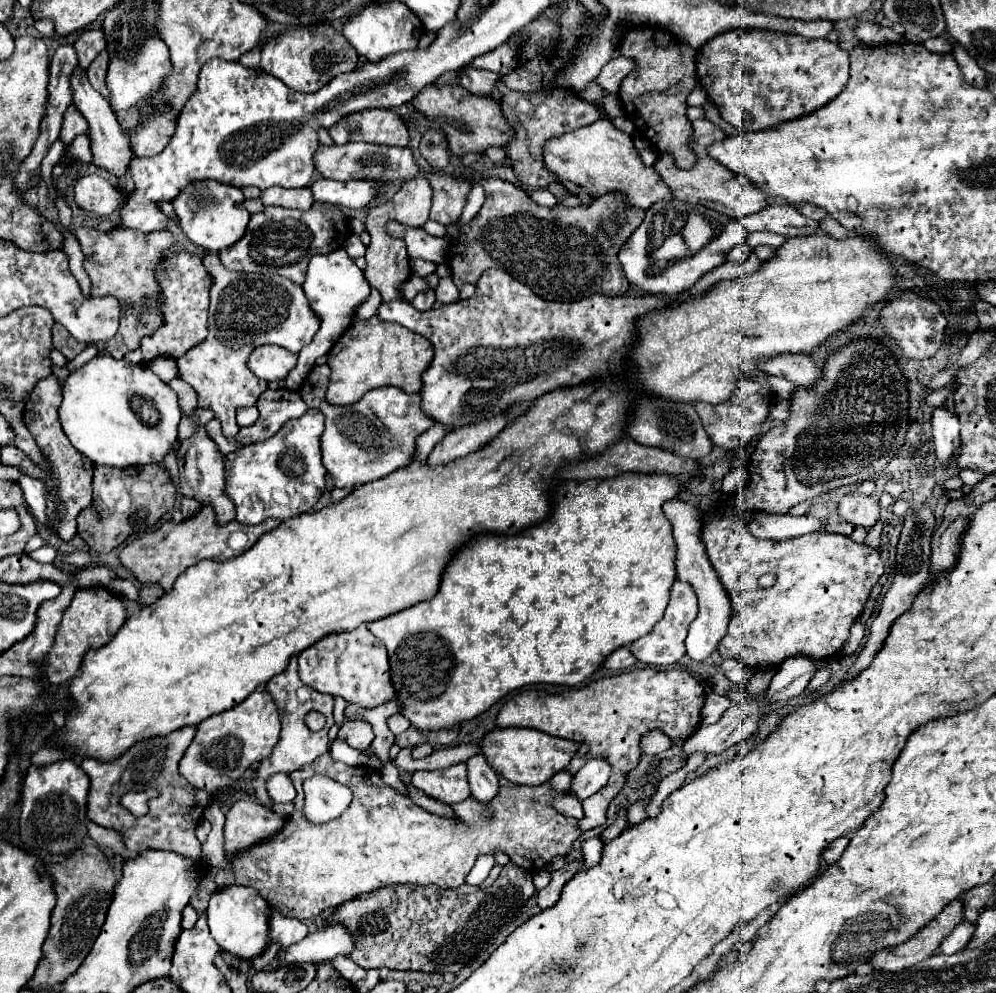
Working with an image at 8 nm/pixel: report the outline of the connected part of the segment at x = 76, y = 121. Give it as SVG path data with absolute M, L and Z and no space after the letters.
M71 104L63 116L63 130L59 140L65 144L65 152L61 158L61 164L69 164L73 162L73 158L69 158L69 146L73 142L73 138L77 138L79 134L89 134L89 124L87 120L81 116L81 112Z

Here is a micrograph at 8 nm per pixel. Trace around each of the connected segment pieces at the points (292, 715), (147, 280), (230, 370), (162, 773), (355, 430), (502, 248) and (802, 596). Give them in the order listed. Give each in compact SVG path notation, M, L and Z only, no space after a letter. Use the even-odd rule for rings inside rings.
M291 656L289 660L289 666L285 668L285 672L273 676L265 690L271 694L271 698L275 700L277 704L277 710L279 710L279 720L281 720L281 726L283 726L283 732L281 732L281 738L277 742L277 746L273 748L271 756L265 758L261 762L261 766L257 768L257 774L253 778L253 788L255 788L255 796L257 796L257 802L261 802L263 806L271 806L273 800L265 788L267 780L273 776L273 774L291 774L307 764L313 764L319 756L327 754L329 752L329 728L333 726L333 696L329 694L321 694L317 690L311 690L309 686L305 686L297 674L297 656ZM311 710L317 710L321 714L325 714L327 718L327 724L321 732L311 732L305 724L305 716L311 712Z
M77 228L77 240L85 254L83 268L91 278L93 296L113 296L121 304L121 324L115 338L99 344L99 354L123 358L127 352L137 350L145 336L151 336L163 326L161 316L161 286L155 278L157 266L165 258L165 250L175 246L175 236L169 230L143 234L139 230L113 228L99 232L93 228Z
M207 254L203 258L203 266L211 276L211 308L209 308L209 336L187 350L185 356L177 360L179 366L179 376L185 380L199 396L199 408L209 408L215 412L215 418L223 426L223 436L235 438L239 434L239 424L237 424L237 408L245 406L255 406L259 396L268 388L268 383L261 380L249 372L247 360L251 352L263 344L277 344L287 348L289 352L299 352L305 344L309 344L319 330L319 320L313 314L313 310L307 304L305 292L301 286L293 284L291 280L285 280L277 274L245 274L245 272L231 272L225 270L217 258L217 254Z
M187 726L185 730L175 730L165 738L151 738L147 742L139 742L131 750L127 750L121 758L113 762L99 762L93 758L81 760L81 768L91 778L87 812L89 820L103 826L123 832L125 844L131 852L141 854L145 850L173 850L185 856L201 856L201 842L195 838L195 826L199 824L205 806L211 802L209 794L195 790L185 782L179 774L177 764L183 758L189 742L193 740L195 728ZM159 788L159 796L149 800L149 812L141 818L133 816L127 808L119 804L119 798L129 790L147 790Z
M327 364L315 365L305 378L299 394L309 408L317 408L325 414L321 450L323 464L335 486L359 488L411 464L415 458L417 438L435 424L435 420L421 408L421 394L407 394L399 388L377 388L365 394L365 398L353 406L331 406L325 400L330 374Z
M485 178L479 180L479 184L485 188L485 204L477 216L461 228L459 242L449 248L447 264L453 276L475 284L485 270L501 268L545 300L577 300L591 294L625 296L629 282L623 276L617 252L645 218L643 210L625 210L625 222L619 234L607 236L599 222L613 216L609 196L593 200L589 208L545 208L535 204L525 190L511 182Z
M857 338L849 342L835 356L829 358L821 382L815 382L809 388L795 388L789 420L769 428L761 436L761 446L757 442L755 452L751 454L751 480L745 492L733 492L731 496L723 498L715 508L709 508L705 512L701 540L705 544L711 566L715 568L733 604L729 630L717 648L721 658L737 658L749 668L767 668L777 666L779 662L795 654L803 654L809 658L829 658L843 648L849 636L849 626L861 614L871 588L885 572L885 562L881 560L881 554L865 544L853 542L847 536L825 531L788 538L781 542L758 539L749 532L749 518L759 512L785 514L791 510L791 506L803 500L813 500L823 492L859 484L881 474L905 442L905 432L909 424L907 408L909 404L905 378L899 374L895 358L891 354L883 354L883 350L873 340ZM761 574L773 574L777 582L771 588L761 588L757 584L757 578Z

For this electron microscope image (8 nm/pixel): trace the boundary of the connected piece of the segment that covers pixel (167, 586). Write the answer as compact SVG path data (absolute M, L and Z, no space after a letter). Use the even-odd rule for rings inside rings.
M205 504L195 516L191 516L191 518L179 522L179 524L173 522L173 520L167 520L167 522L163 522L161 528L155 530L153 534L147 534L147 536L143 536L143 538L137 538L137 540L129 542L129 544L121 550L119 560L121 560L121 564L123 564L125 568L129 568L129 570L137 576L137 580L139 580L141 584L159 582L161 588L163 588L165 592L169 592L169 590L173 588L173 582L177 580L177 576L179 576L185 568L197 564L199 560L205 560L205 558L227 560L227 558L231 558L231 556L237 556L237 554L245 552L247 548L251 548L265 532L271 532L273 528L277 528L277 526L281 524L281 520L273 520L273 518L269 518L269 520L257 524L257 526L243 526L243 524L239 524L239 522L235 522L235 520L233 520L233 522L227 522L227 524L219 524L215 516L217 516L215 510L213 510L209 504ZM235 530L243 530L243 532L249 536L247 546L245 546L243 550L231 550L231 548L229 548L229 534L235 532Z

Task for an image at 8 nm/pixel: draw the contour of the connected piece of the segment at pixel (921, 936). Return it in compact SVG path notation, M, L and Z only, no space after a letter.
M953 900L943 908L943 912L933 922L929 922L925 928L921 928L919 934L915 934L905 944L897 944L893 948L885 948L885 950L877 952L869 960L869 964L881 972L899 972L903 968L909 968L925 958L933 956L935 950L939 948L939 944L953 932L953 928L961 920L963 920L961 902Z

